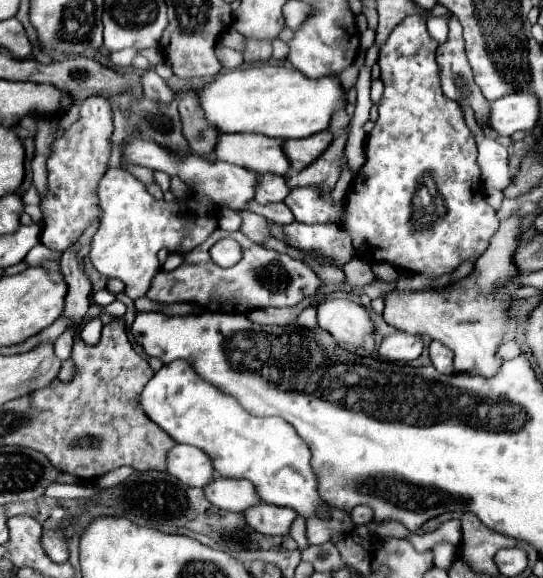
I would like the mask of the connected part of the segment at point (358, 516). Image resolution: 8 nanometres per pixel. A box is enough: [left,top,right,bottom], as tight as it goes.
[351,505,373,527]

